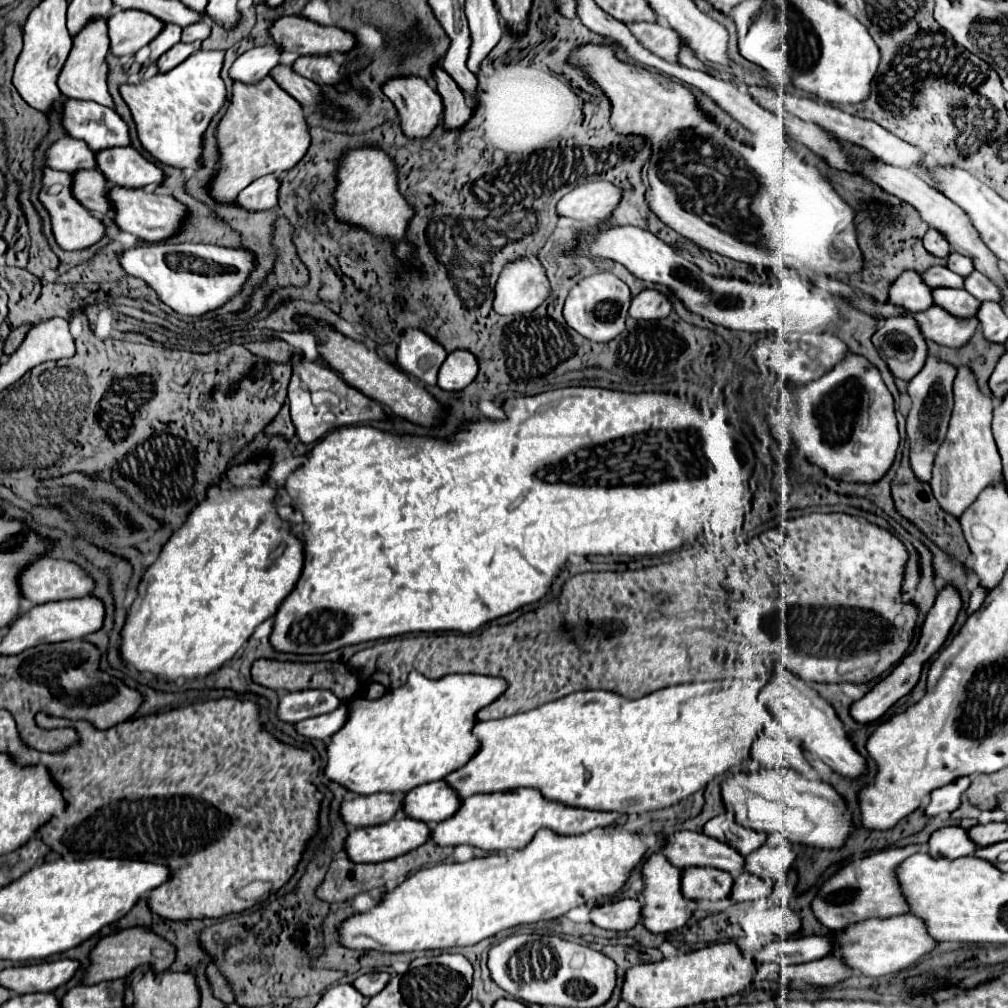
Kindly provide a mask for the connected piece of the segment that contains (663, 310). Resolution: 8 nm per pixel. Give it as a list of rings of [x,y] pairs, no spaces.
[[[645,289],[633,297],[629,317],[651,321],[651,319],[665,319],[671,311],[673,311],[671,303],[663,293]]]

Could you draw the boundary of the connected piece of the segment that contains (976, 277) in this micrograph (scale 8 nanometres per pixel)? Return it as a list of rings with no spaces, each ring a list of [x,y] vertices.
[[[973,271],[973,275],[969,275],[967,279],[965,279],[965,289],[975,297],[975,299],[979,299],[981,303],[983,301],[995,301],[995,303],[999,303],[1001,301],[1001,289],[991,281],[991,279],[987,279],[985,275],[981,275],[979,271]]]

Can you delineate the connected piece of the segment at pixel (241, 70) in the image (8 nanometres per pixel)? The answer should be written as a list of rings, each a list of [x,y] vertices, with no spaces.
[[[275,43],[253,47],[235,59],[235,63],[229,69],[229,77],[241,83],[259,83],[269,75],[269,71],[279,61],[281,61],[281,51],[277,51]]]

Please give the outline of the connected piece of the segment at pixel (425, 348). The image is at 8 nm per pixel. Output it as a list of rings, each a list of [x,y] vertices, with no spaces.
[[[405,331],[401,335],[401,343],[397,347],[397,361],[403,373],[427,383],[437,383],[439,367],[443,365],[447,351],[437,347],[429,335],[421,335],[421,331]]]

